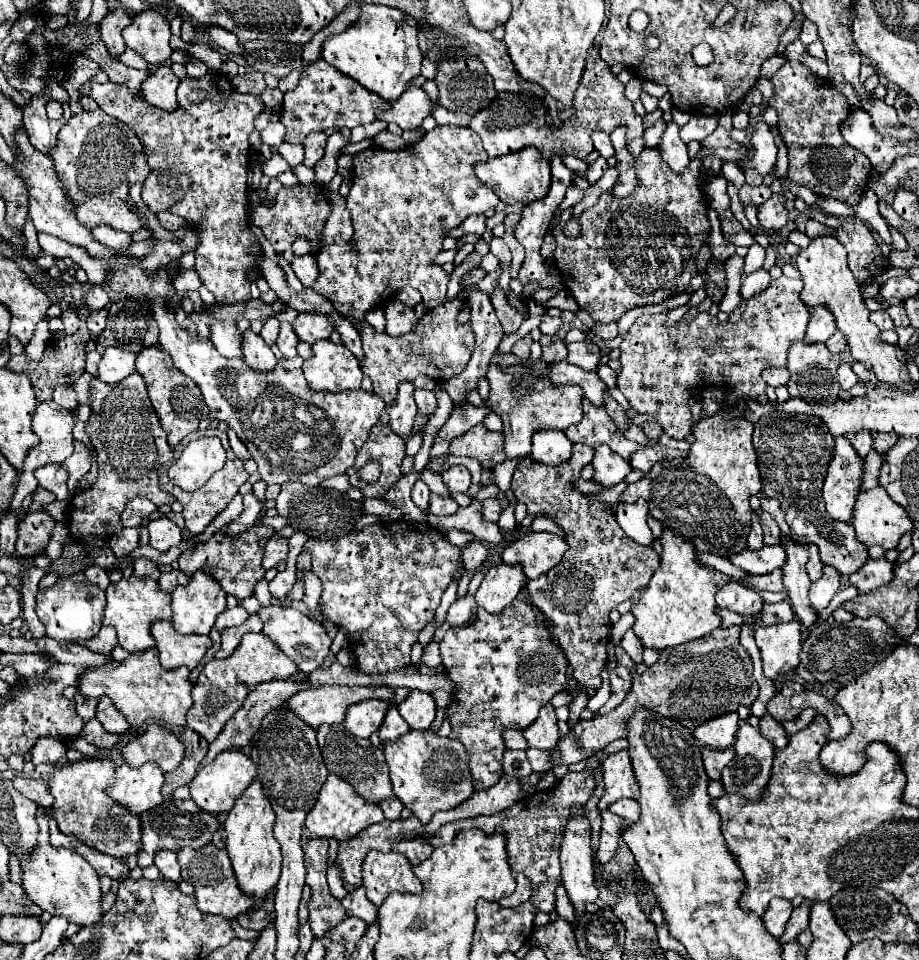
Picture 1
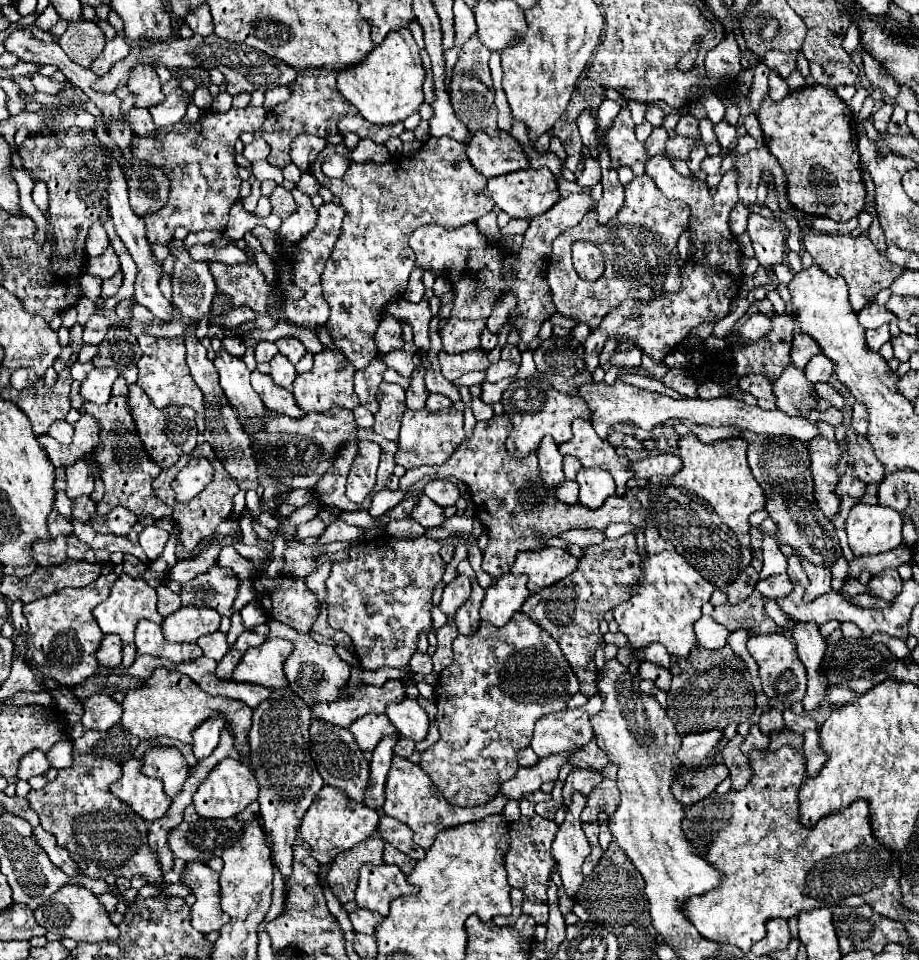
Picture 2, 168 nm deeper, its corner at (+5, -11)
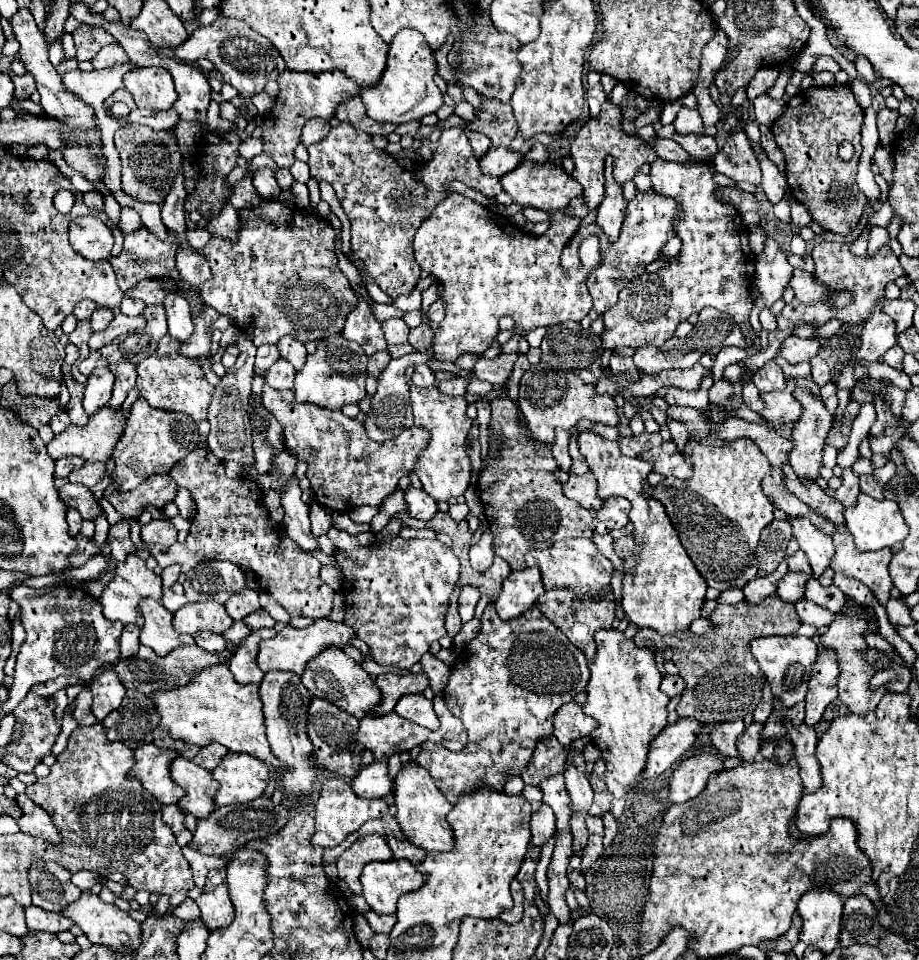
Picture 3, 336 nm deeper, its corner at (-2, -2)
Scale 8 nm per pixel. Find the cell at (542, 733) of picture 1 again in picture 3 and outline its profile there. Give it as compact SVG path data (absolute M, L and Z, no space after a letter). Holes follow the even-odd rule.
M575 701L559 707L555 717L553 717L553 735L565 747L571 741L589 735L595 727L597 727L597 723L591 717L587 717L581 711L581 705L575 703Z

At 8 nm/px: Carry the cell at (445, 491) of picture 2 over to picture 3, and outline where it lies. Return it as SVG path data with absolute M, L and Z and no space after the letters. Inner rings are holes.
M411 385L411 405L413 405L415 425L431 433L429 445L425 447L425 451L421 451L413 469L419 475L423 489L435 499L449 499L449 497L463 495L465 489L469 487L469 467L471 467L469 457L465 453L467 431L471 429L465 397L447 397L447 395L441 395L435 387L421 389ZM431 445L441 445L441 447L433 449Z

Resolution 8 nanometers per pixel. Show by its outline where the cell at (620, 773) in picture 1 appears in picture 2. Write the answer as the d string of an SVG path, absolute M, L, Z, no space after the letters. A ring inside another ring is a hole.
M608 762L600 774L602 774L602 782L590 792L588 796L588 804L582 812L582 822L596 822L598 812L606 812L612 814L618 806L618 786L616 786L616 772L618 766Z

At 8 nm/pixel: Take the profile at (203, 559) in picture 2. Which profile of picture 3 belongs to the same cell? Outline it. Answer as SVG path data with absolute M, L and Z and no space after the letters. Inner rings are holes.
M169 565L169 567L165 567L165 569L163 569L163 573L161 573L161 579L163 579L163 585L165 585L165 587L169 587L169 585L177 583L177 577L179 577L179 571L181 571L181 567L179 567L179 565Z

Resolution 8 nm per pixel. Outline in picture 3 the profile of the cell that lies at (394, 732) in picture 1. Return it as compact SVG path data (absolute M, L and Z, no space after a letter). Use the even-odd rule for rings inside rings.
M375 759L363 771L357 775L357 779L351 783L353 791L359 797L385 797L393 789L393 779L389 777L389 763L387 759Z

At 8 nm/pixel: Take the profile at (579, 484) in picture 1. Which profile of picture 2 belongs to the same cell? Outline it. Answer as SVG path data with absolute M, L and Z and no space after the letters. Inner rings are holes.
M544 436L542 444L538 448L538 460L540 460L540 472L542 480L546 484L558 486L564 480L562 472L562 454L558 452L558 444L554 442L552 436Z

